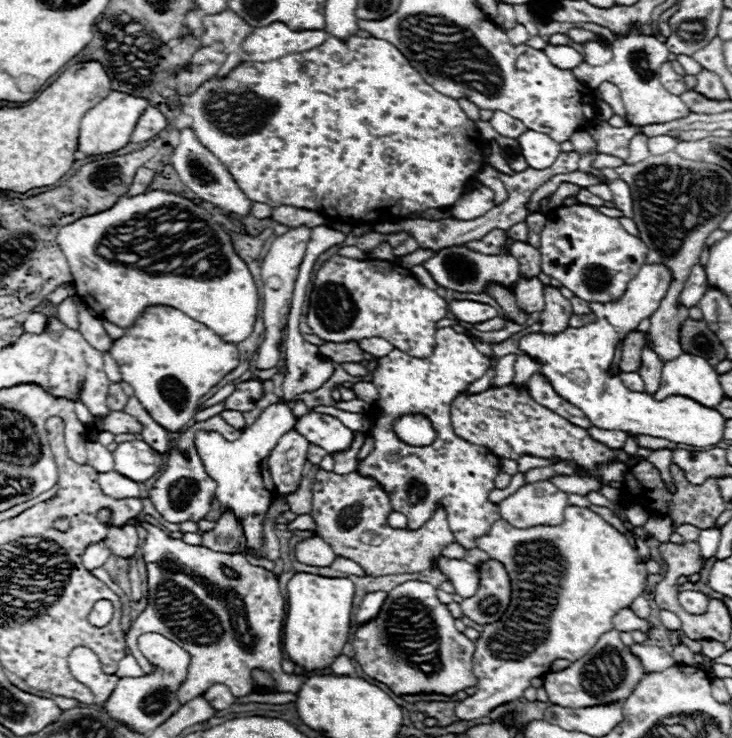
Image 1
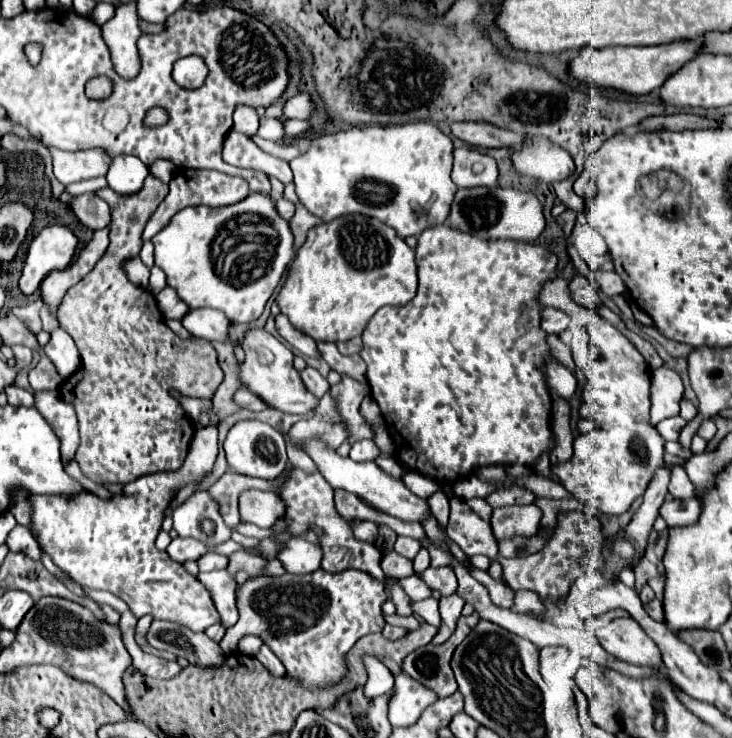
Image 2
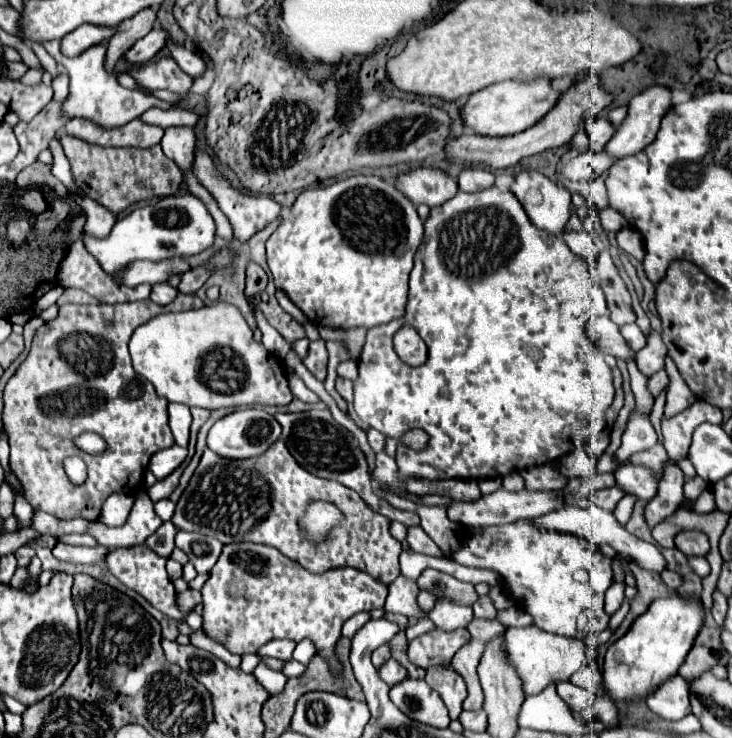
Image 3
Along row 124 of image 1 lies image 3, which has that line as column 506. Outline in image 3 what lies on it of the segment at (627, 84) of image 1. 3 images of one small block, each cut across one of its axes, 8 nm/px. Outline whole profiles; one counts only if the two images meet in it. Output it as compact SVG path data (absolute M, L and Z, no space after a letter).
M538 626L528 628L508 628L506 630L506 648L510 654L510 662L516 666L518 676L522 680L524 694L540 694L546 686L552 682L564 682L570 680L570 676L584 664L584 642L578 638L566 638L558 634L550 634L540 630Z

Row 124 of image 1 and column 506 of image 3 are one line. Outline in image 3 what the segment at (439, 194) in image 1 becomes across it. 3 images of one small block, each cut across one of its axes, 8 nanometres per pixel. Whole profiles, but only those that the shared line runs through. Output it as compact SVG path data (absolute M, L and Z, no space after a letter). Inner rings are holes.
M496 186L480 190L480 192L458 192L452 200L448 200L442 206L436 206L430 210L426 222L424 222L424 274L422 274L422 284L414 284L408 294L408 306L406 306L406 316L402 320L392 320L390 324L382 324L376 328L370 328L366 334L366 344L362 348L360 360L358 360L358 378L354 382L354 410L358 418L368 424L370 428L376 428L384 436L400 438L404 432L412 428L420 428L428 434L428 444L422 452L414 452L404 444L398 444L396 450L396 464L398 464L398 478L404 484L410 478L420 478L420 480L446 480L446 478L502 478L512 472L522 472L530 466L540 466L546 462L554 462L560 456L566 456L574 450L572 444L572 434L568 420L582 418L580 412L604 412L608 404L614 398L614 386L612 386L612 372L604 362L604 356L600 356L598 348L586 340L584 326L590 318L604 314L606 300L604 294L600 292L598 286L594 286L590 270L586 262L572 254L570 248L554 234L542 232L536 228L528 214L524 212L522 204L512 196L512 192L502 192ZM402 324L410 324L420 338L428 346L428 358L422 366L414 368L404 364L398 354L392 348L392 336L402 328Z

